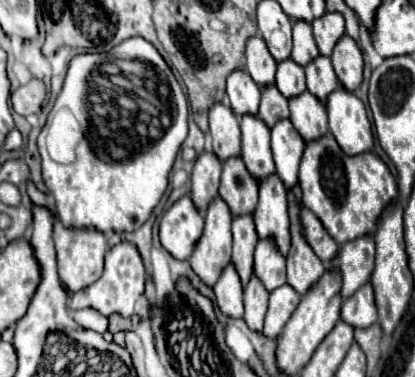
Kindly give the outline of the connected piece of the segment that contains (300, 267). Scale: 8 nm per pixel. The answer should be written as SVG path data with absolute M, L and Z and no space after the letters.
M299 186L289 192L289 216L291 216L291 252L287 256L287 284L295 288L303 296L319 276L323 276L325 266L323 262L313 254L313 250L307 246L307 242L301 236L301 226L299 226L299 210L301 210L301 190Z

